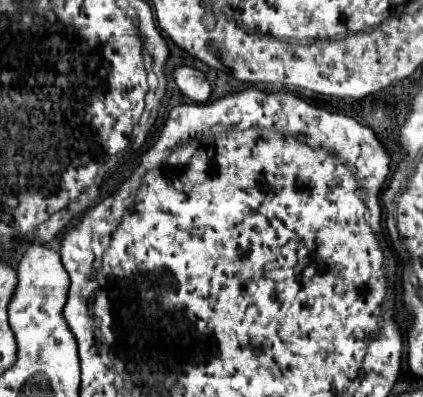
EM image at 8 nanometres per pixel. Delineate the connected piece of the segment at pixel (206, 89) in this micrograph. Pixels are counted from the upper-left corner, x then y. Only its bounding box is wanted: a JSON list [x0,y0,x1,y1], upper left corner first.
[172,67,210,103]

